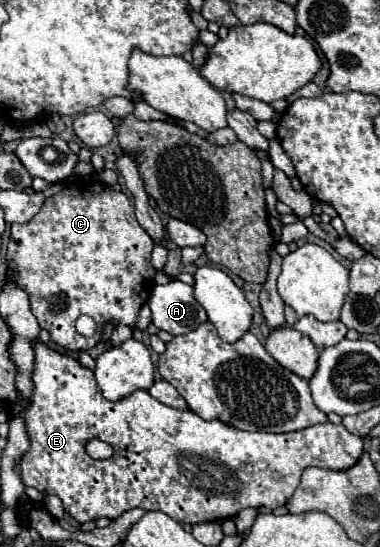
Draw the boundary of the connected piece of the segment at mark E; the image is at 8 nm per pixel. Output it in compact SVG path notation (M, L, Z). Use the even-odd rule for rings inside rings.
M37 340L37 344L33 344L33 352L35 352L35 372L33 372L33 394L31 394L31 400L27 402L25 410L21 412L21 418L25 422L25 428L27 428L27 436L29 436L29 450L25 452L23 460L21 460L21 474L23 474L23 482L27 486L33 486L37 488L39 492L49 492L49 494L57 494L61 500L63 500L63 506L67 512L71 512L71 516L83 524L87 520L97 520L101 516L107 516L107 518L117 518L119 514L123 514L125 510L129 508L145 508L145 510L161 510L165 514L169 514L173 520L177 522L187 522L187 524L199 524L199 522L205 522L205 520L225 520L225 518L233 518L239 510L243 508L249 508L249 506L255 506L255 508L261 508L261 506L267 506L267 508L277 508L277 506L283 506L295 492L297 484L301 482L301 474L307 466L319 466L319 468L331 468L331 470L345 470L349 466L353 466L361 452L363 452L363 440L355 434L351 434L343 424L331 424L331 422L325 422L325 424L315 424L315 426L309 426L305 430L297 430L297 432L287 432L287 434L267 434L267 432L243 432L243 430L237 430L221 420L203 420L201 416L197 416L195 412L191 410L175 410L171 406L165 406L161 402L157 402L147 390L135 390L133 394L129 394L127 398L121 398L117 402L111 402L111 400L105 400L101 390L97 388L97 382L95 382L95 376L89 368L81 366L81 362L69 354L61 354L53 348L49 348L47 344L43 344L41 340ZM89 438L101 438L103 442L111 444L113 446L113 456L109 460L93 460L87 456L85 452L85 442Z

